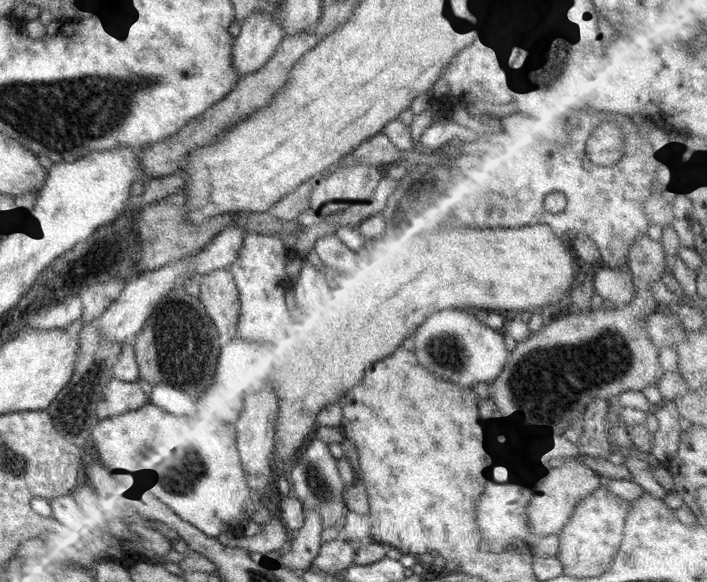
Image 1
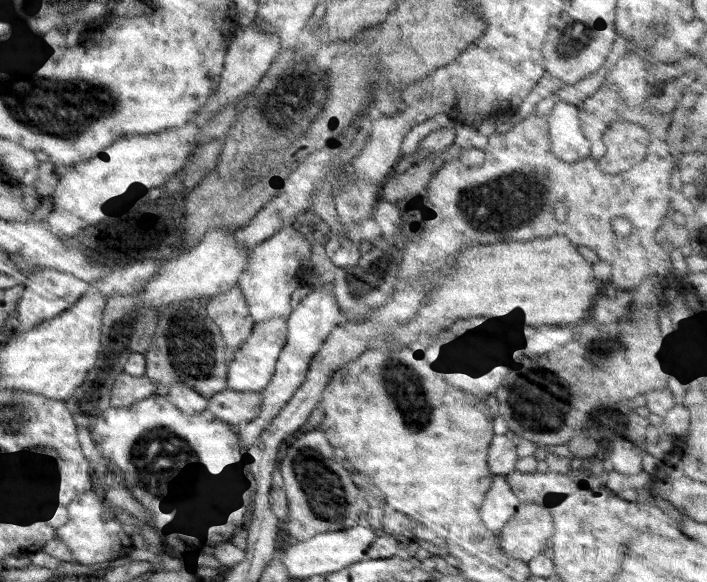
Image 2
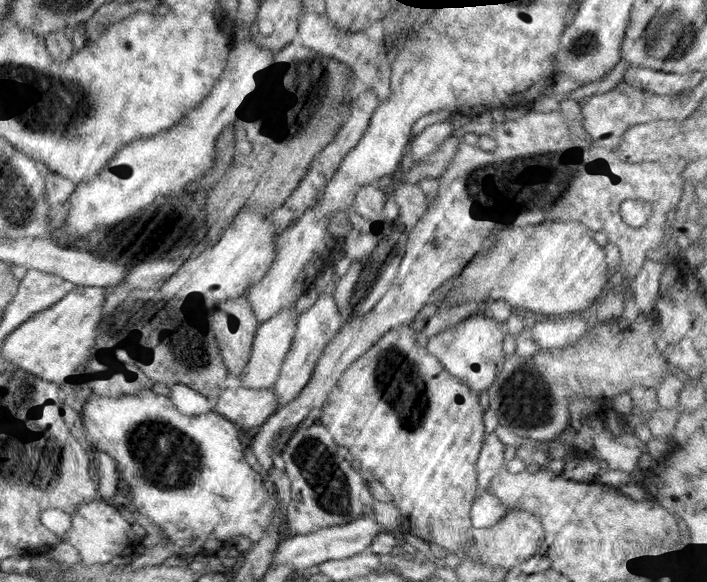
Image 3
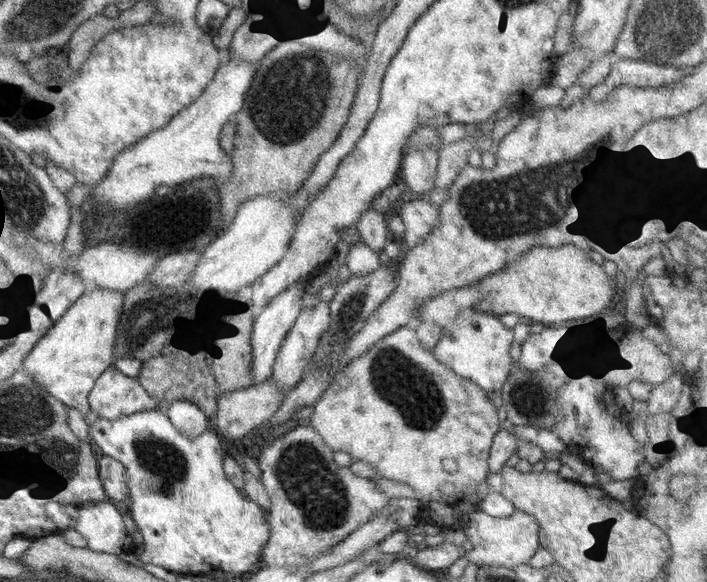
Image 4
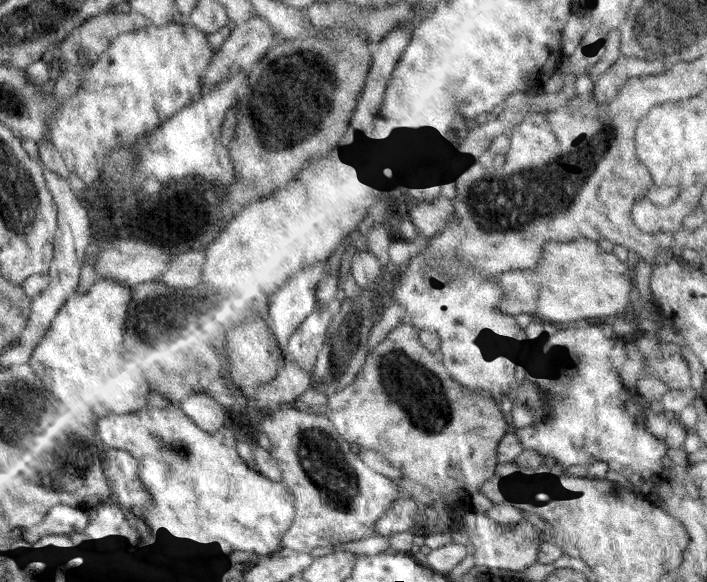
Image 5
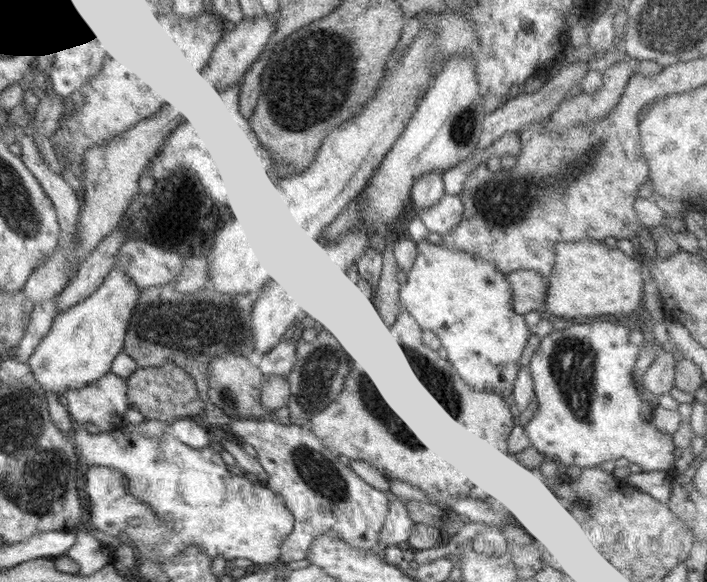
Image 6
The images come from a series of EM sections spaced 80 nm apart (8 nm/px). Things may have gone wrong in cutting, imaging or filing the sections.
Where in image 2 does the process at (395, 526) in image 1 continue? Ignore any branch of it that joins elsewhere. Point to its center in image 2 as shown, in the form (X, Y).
(426, 445)

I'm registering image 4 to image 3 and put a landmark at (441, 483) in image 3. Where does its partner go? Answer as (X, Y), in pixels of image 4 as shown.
(454, 474)

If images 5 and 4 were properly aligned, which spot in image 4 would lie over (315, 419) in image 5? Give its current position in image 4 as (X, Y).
(300, 430)

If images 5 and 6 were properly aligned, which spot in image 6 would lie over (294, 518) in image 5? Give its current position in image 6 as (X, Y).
(286, 525)

